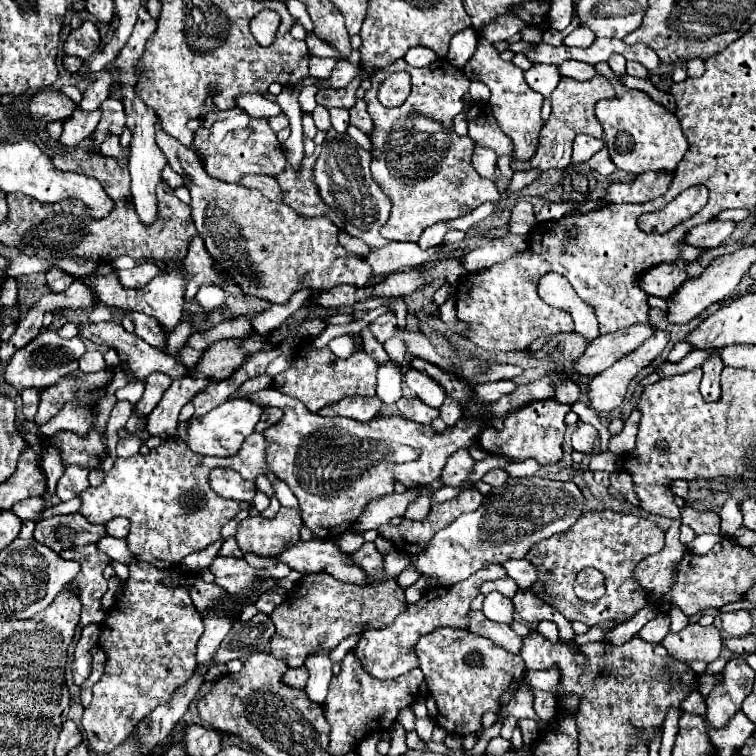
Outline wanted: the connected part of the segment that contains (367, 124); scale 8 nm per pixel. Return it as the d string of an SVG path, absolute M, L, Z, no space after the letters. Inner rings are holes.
M356 99L354 107L350 109L350 123L356 125L356 127L358 127L360 131L364 131L366 135L372 133L372 119L370 119L370 115L368 115L368 111L366 111L364 99Z

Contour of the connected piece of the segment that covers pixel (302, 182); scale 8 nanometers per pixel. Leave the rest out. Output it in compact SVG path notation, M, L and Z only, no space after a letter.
M318 147L312 155L302 157L300 169L294 169L290 163L286 163L284 171L280 175L274 175L280 187L284 187L284 203L304 217L326 217L330 211L314 185L316 159Z

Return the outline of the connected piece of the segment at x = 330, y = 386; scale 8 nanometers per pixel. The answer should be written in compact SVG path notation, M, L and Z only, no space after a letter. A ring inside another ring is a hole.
M304 343L296 349L292 367L274 377L274 387L284 395L300 399L308 407L308 411L316 413L318 409L332 405L348 395L372 397L376 391L376 371L378 365L370 355L366 355L366 351L356 351L350 359L340 359L332 351L328 351L328 347L312 349L312 345Z

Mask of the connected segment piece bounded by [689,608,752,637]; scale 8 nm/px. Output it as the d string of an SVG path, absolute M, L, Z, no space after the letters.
M710 608L706 611L702 611L689 617L691 623L696 623L702 615L716 615L722 619L722 629L728 633L728 635L748 635L750 629L752 629L752 617L748 611L730 611L730 613L722 613L716 608Z

